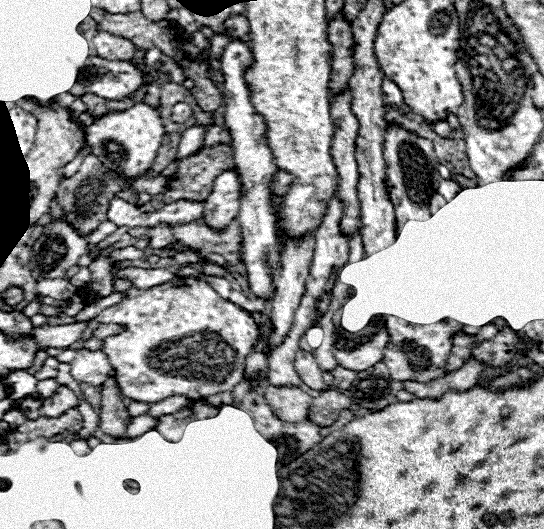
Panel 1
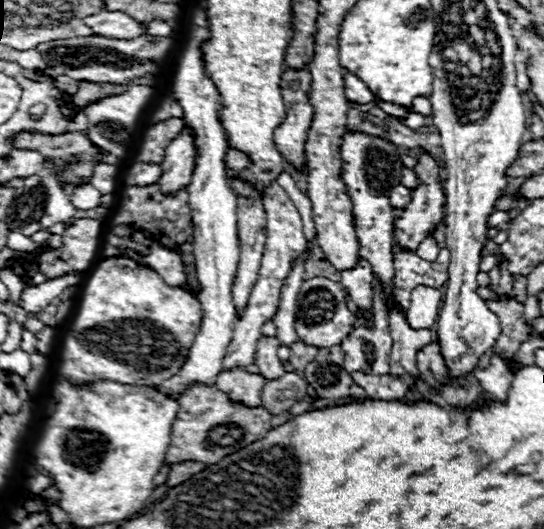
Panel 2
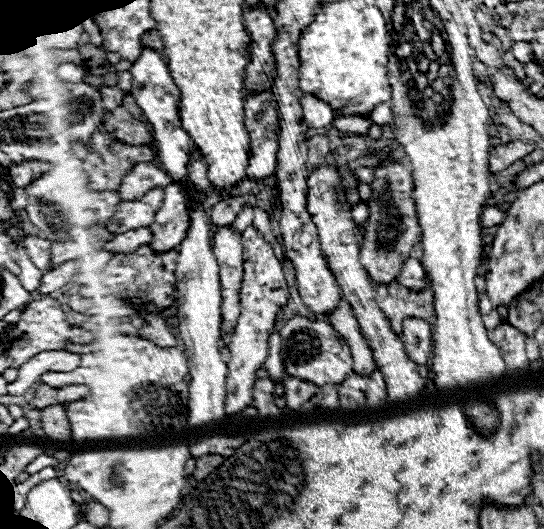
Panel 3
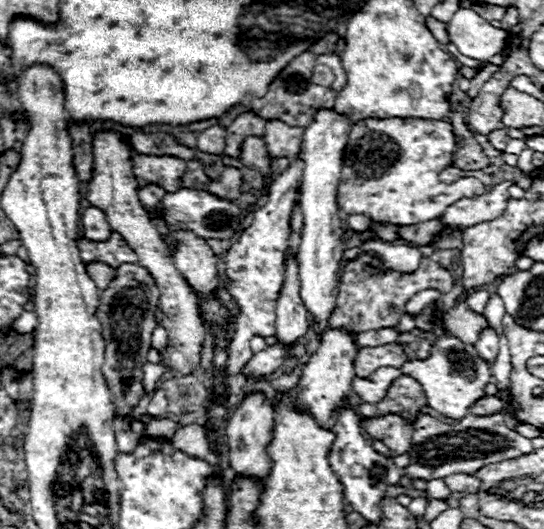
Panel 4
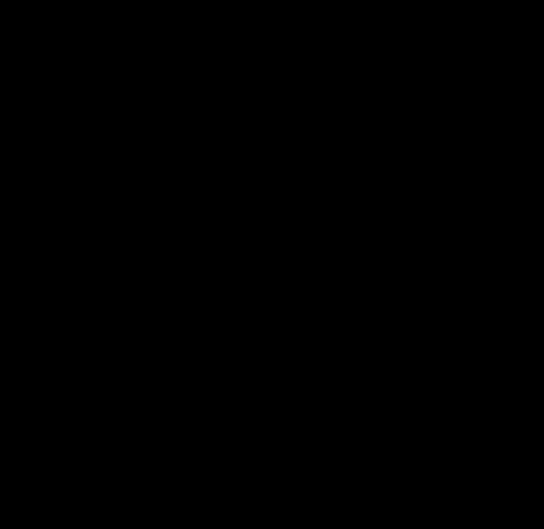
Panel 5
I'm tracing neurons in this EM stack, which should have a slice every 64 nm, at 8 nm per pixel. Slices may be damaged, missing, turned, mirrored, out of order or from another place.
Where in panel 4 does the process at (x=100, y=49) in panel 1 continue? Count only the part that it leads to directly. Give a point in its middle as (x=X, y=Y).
(x=463, y=481)

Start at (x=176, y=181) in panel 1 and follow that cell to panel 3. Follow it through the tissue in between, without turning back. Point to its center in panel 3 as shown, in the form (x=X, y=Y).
(x=131, y=215)

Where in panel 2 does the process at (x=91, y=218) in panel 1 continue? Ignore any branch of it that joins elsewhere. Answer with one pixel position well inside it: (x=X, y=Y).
(x=75, y=156)

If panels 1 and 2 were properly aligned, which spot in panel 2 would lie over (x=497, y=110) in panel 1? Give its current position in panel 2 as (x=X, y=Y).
(x=477, y=104)

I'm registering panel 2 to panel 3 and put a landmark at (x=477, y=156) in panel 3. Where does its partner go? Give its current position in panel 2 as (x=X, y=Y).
(x=506, y=156)

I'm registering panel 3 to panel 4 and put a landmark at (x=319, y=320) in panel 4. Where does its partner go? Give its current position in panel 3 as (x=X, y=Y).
(x=198, y=245)

